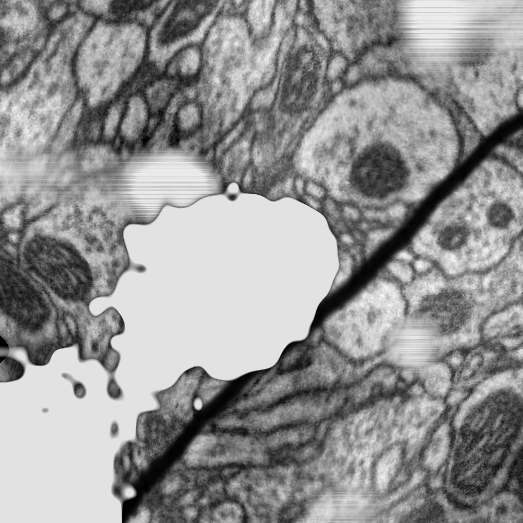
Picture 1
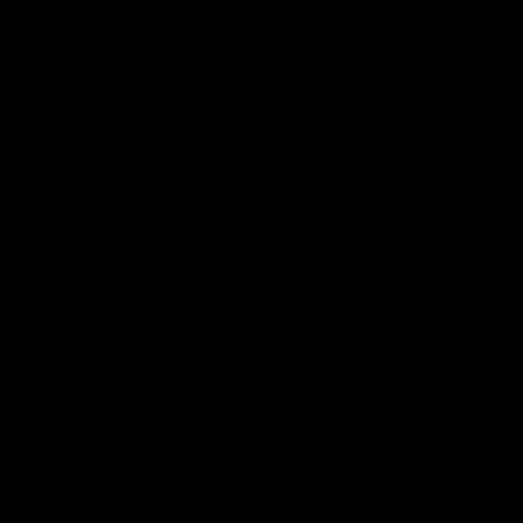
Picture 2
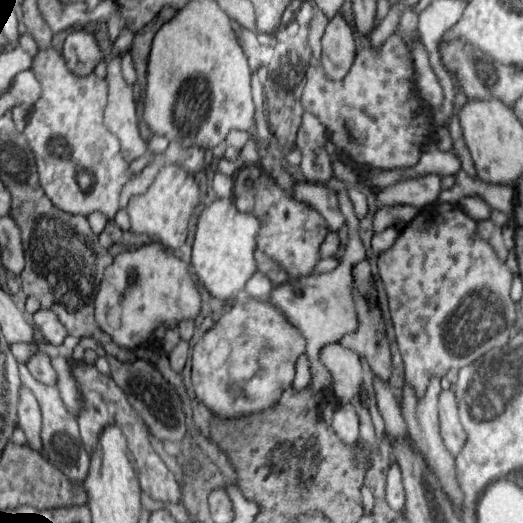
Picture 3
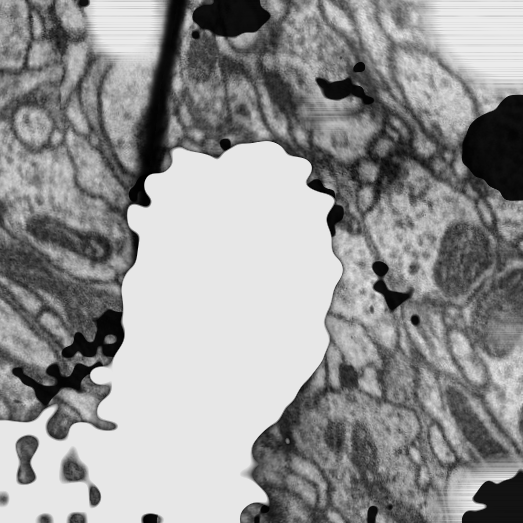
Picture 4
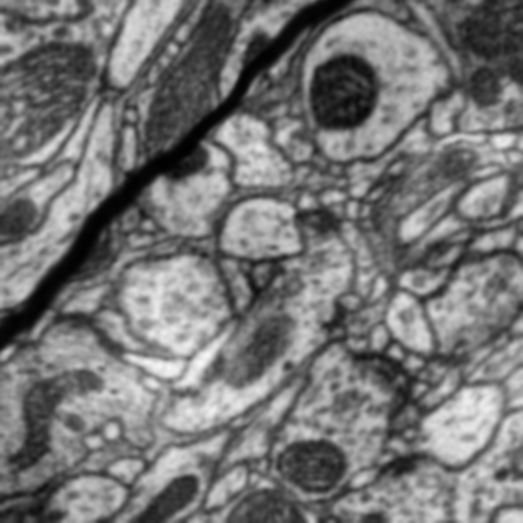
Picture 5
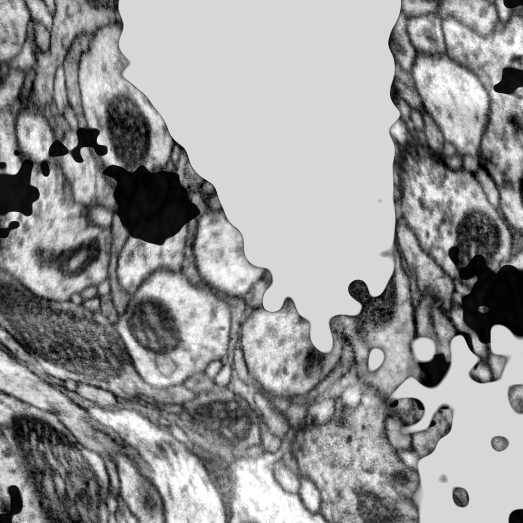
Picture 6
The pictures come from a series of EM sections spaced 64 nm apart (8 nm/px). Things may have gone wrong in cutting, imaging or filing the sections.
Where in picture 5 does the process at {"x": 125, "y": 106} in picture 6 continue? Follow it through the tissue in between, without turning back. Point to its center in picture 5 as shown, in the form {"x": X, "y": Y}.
{"x": 356, "y": 87}

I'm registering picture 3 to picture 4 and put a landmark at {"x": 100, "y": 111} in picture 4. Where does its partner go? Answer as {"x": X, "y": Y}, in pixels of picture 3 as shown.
{"x": 149, "y": 53}

